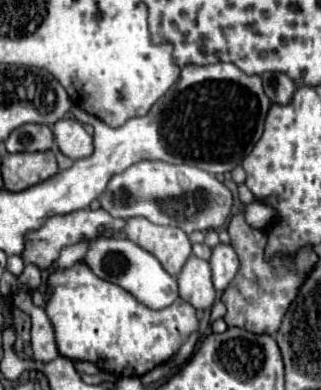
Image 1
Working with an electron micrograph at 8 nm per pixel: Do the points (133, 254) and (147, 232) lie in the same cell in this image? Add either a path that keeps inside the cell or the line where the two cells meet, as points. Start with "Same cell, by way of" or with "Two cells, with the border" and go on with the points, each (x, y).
Two cells, with the border (122, 235), (126, 236), (130, 241), (136, 242), (136, 245), (140, 245), (142, 249), (147, 249), (148, 253), (152, 253), (160, 261), (160, 265)

